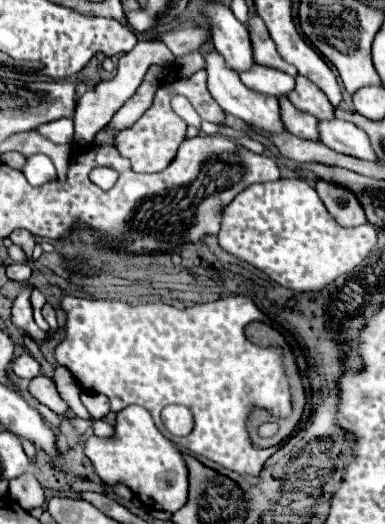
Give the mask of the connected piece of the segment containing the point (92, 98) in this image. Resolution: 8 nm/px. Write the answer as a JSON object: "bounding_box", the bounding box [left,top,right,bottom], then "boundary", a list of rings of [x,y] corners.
{"bounding_box":[74,38,174,146],"boundary":[[[152,38],[152,40],[140,40],[134,50],[130,50],[128,54],[124,54],[118,62],[118,72],[112,80],[106,80],[106,82],[100,82],[96,86],[96,90],[88,90],[80,100],[78,100],[78,110],[74,112],[74,126],[76,126],[76,132],[74,132],[74,140],[82,146],[88,146],[92,144],[94,136],[98,130],[102,130],[110,118],[120,110],[120,106],[138,90],[138,86],[142,84],[144,80],[144,74],[148,70],[148,66],[152,64],[158,64],[158,66],[166,66],[166,64],[172,64],[174,62],[174,56],[172,52],[168,52],[168,46],[164,46],[158,38]]]}

